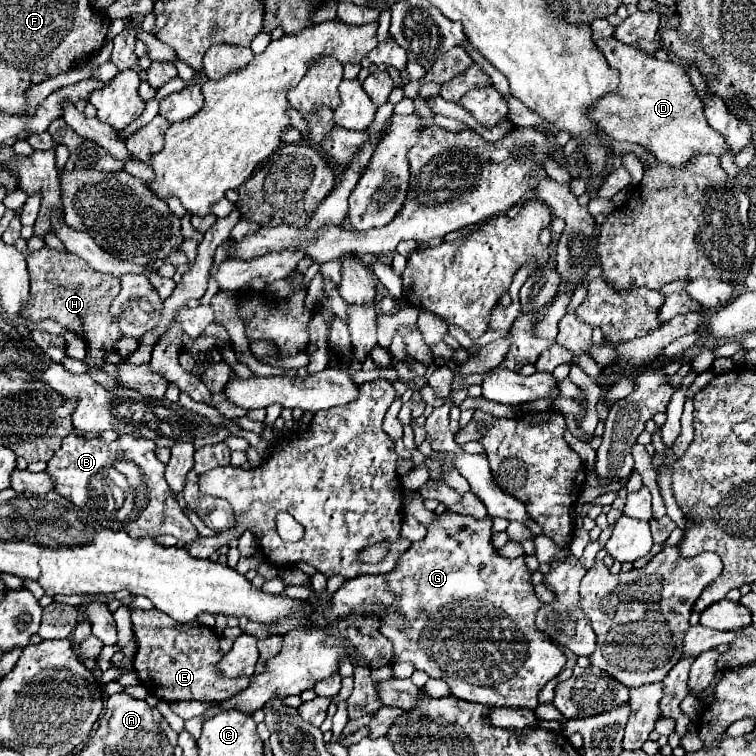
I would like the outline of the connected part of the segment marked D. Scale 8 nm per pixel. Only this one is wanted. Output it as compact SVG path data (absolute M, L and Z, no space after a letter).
M616 38L598 40L596 46L602 50L608 66L620 74L618 88L604 94L592 110L588 110L588 118L598 130L614 140L644 146L658 158L658 162L670 166L684 166L698 152L714 156L730 152L724 138L708 126L702 102L694 92L690 76L680 64L660 62L652 54L640 52L634 46L622 46Z

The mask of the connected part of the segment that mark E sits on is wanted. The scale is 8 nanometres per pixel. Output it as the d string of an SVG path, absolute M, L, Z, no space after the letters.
M154 608L150 612L134 610L132 624L138 642L138 652L134 656L134 670L140 678L140 684L160 700L222 702L222 698L234 696L248 687L250 676L231 679L225 678L218 671L218 662L222 658L218 636L212 634L210 628L198 624L196 620L180 624Z

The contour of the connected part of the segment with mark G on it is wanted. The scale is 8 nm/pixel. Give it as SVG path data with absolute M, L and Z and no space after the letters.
M412 492L412 498L410 498L410 504L406 508L408 514L412 514L418 522L426 524L428 528L428 534L424 540L420 542L414 542L400 558L398 558L398 564L394 566L394 570L386 576L358 576L358 578L352 578L352 580L346 580L332 596L330 596L330 602L326 600L324 604L316 604L314 606L314 626L330 626L346 616L378 616L380 618L380 634L386 636L392 644L394 644L394 654L396 654L396 662L414 662L414 666L422 672L426 672L430 678L440 678L444 680L448 686L450 686L450 692L452 696L460 698L460 700L466 700L466 702L472 702L472 700L498 700L496 704L486 704L486 706L520 706L520 708L530 708L534 710L538 706L538 692L546 686L546 682L550 682L566 664L566 656L564 652L554 644L550 642L542 632L538 632L534 628L534 618L536 618L536 612L540 610L542 602L536 598L534 594L534 586L530 582L530 572L528 572L528 566L524 562L524 556L520 558L514 558L514 560L508 560L508 558L502 558L496 548L492 546L492 520L490 518L484 518L484 520L476 520L476 518L470 518L470 516L460 516L460 514L452 514L452 512L444 512L440 518L434 516L434 512L426 510L424 508L424 502L422 502L422 496L418 492Z

